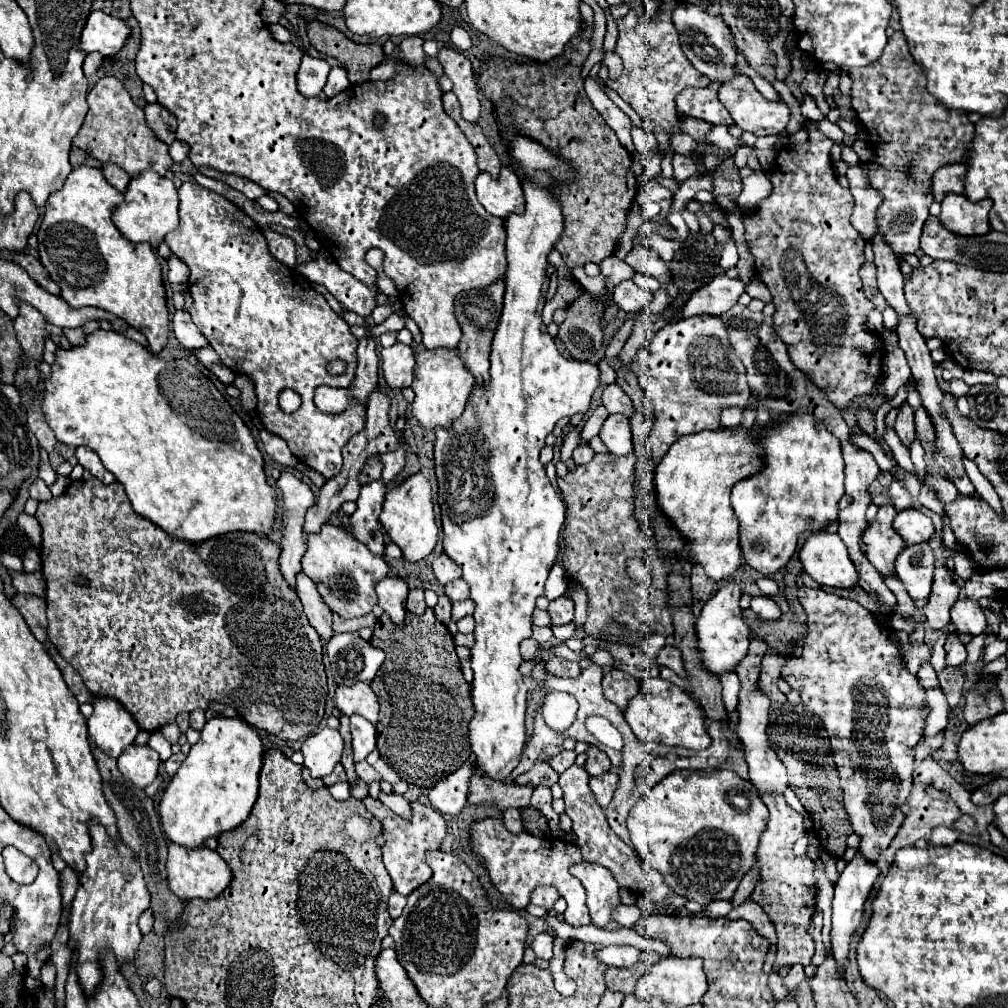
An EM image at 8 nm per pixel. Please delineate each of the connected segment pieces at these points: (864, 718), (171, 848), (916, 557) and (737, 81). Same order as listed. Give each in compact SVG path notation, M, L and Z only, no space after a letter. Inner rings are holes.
M798 588L798 600L808 614L808 634L800 658L788 658L782 668L782 678L800 692L808 710L820 716L840 772L840 788L844 790L844 808L850 816L854 834L862 838L858 854L868 862L876 862L880 852L886 850L898 834L906 814L902 806L912 792L914 746L922 738L924 726L924 688L904 668L900 650L890 644L892 628L876 624L872 614L854 600L846 600L824 590Z
M168 844L168 860L166 860L166 870L168 870L168 886L170 890L182 898L182 900L192 900L192 898L202 898L202 900L214 900L218 898L234 880L234 874L230 866L224 862L224 858L202 846L200 850L184 850L182 846Z
M928 542L906 546L896 558L896 574L914 600L926 600L934 580L934 552Z
M738 74L732 82L722 84L718 92L720 102L728 108L732 120L746 132L752 132L756 136L768 136L768 134L780 134L790 118L790 108L784 102L770 102L766 100L754 86L754 82L748 76Z

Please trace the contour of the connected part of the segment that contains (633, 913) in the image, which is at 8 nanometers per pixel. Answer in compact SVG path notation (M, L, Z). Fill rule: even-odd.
M620 904L618 908L614 908L612 918L614 918L618 924L622 924L622 926L632 928L632 926L636 926L636 922L642 918L642 910L640 910L638 904L632 904L632 906Z

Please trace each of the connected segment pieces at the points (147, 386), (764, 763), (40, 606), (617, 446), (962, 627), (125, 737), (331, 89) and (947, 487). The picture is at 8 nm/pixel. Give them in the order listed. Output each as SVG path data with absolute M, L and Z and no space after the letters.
M96 330L86 338L84 346L74 346L70 350L56 350L56 362L52 366L52 374L46 382L46 394L42 402L44 416L50 424L50 428L56 432L58 442L72 444L72 446L84 446L92 452L96 452L104 464L106 470L110 470L116 480L124 486L132 508L142 518L148 518L158 528L162 528L172 540L184 540L184 542L206 542L210 538L228 534L228 532L252 532L258 536L268 536L276 528L276 492L268 484L264 474L264 458L254 442L254 436L250 428L244 424L244 420L234 412L234 408L228 404L228 400L218 392L218 388L212 384L210 378L206 378L196 366L192 366L186 358L164 362L162 358L150 354L144 346L138 342L110 330Z
M750 638L750 648L746 658L740 662L740 666L736 666L736 674L740 678L742 690L740 690L740 706L738 706L738 714L740 714L740 722L736 726L736 734L742 742L744 754L746 754L746 762L750 768L750 782L752 786L762 792L762 794L784 794L788 788L788 778L786 778L786 768L784 764L778 760L778 756L774 754L774 750L768 744L768 736L766 736L766 726L768 726L768 708L770 708L770 700L760 694L756 690L756 680L760 674L760 660L766 652L766 644L760 638Z
M16 594L10 602L20 610L32 634L40 642L46 642L46 602L44 598L34 596L34 594Z
M612 414L604 422L604 426L600 430L600 438L608 446L608 452L612 452L616 456L626 456L628 452L634 450L628 418L622 414Z
M968 598L958 600L952 606L950 614L952 614L952 624L960 634L978 636L986 630L986 618L982 614L982 608L974 600L968 600Z
M96 698L92 702L94 712L88 718L90 742L110 758L118 758L126 746L130 746L138 734L136 720L118 706L116 700Z
M334 66L330 70L330 76L328 76L328 82L324 86L324 94L326 98L334 98L336 94L340 94L342 90L346 90L350 86L350 80L348 80L348 72L342 68L342 66Z
M928 474L926 484L928 484L932 490L936 490L936 494L938 494L938 500L940 500L940 502L948 502L950 498L954 498L954 496L958 494L956 486L954 486L948 478L938 476L938 474Z

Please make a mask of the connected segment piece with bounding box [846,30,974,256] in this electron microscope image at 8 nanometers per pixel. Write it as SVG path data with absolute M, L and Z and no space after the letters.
M896 30L896 34L888 38L888 44L882 52L882 56L876 62L870 62L862 68L846 68L848 76L852 78L852 108L858 114L858 120L866 128L870 136L870 144L874 146L876 158L870 164L862 164L868 170L868 176L872 178L872 186L876 186L884 194L884 202L880 210L876 212L876 220L880 230L884 230L884 236L888 238L888 244L896 254L916 252L920 248L920 232L922 224L928 218L928 208L932 204L932 190L930 190L930 178L932 174L952 162L962 162L966 158L966 152L974 138L974 124L968 120L968 114L964 110L948 110L944 108L928 90L926 90L926 78L924 72L918 68L914 58L910 56L908 44L904 34Z

